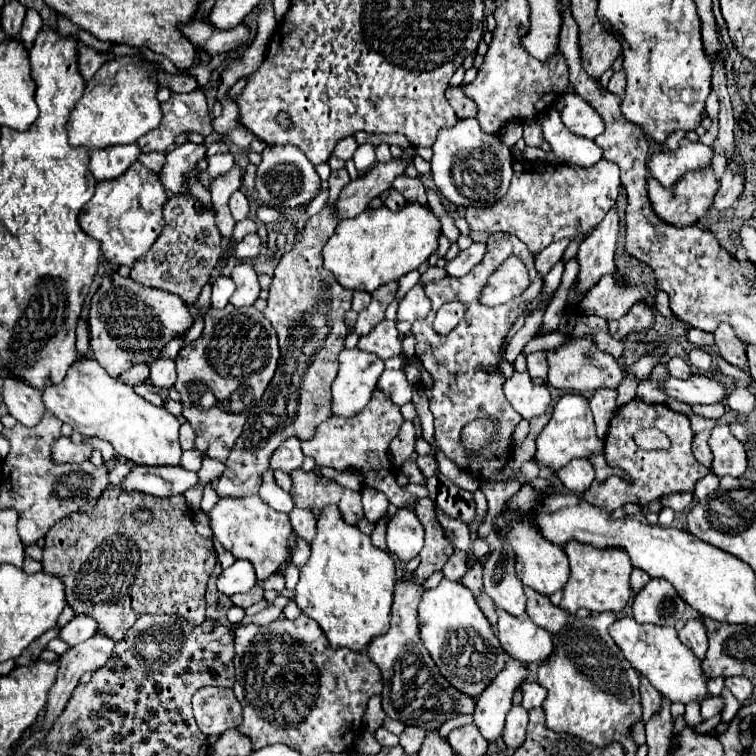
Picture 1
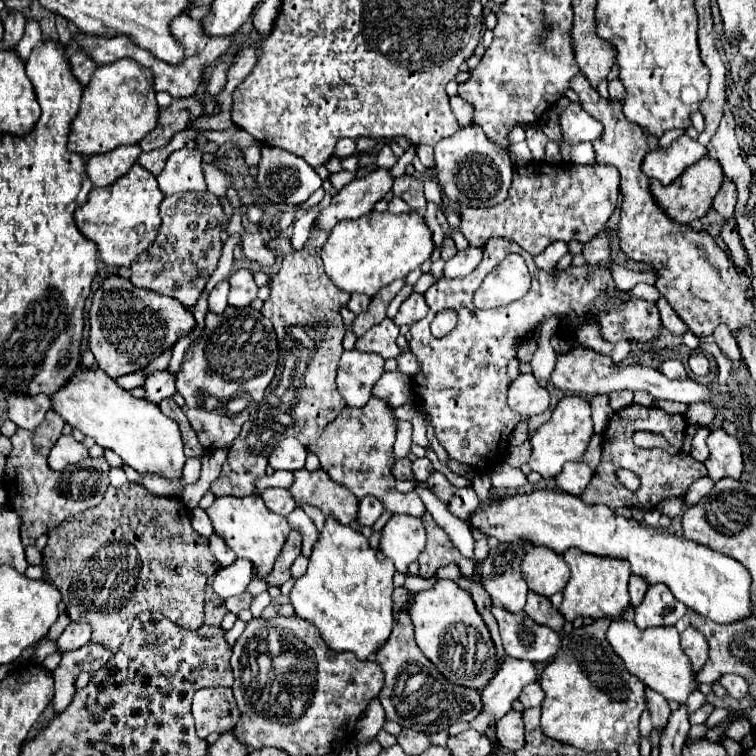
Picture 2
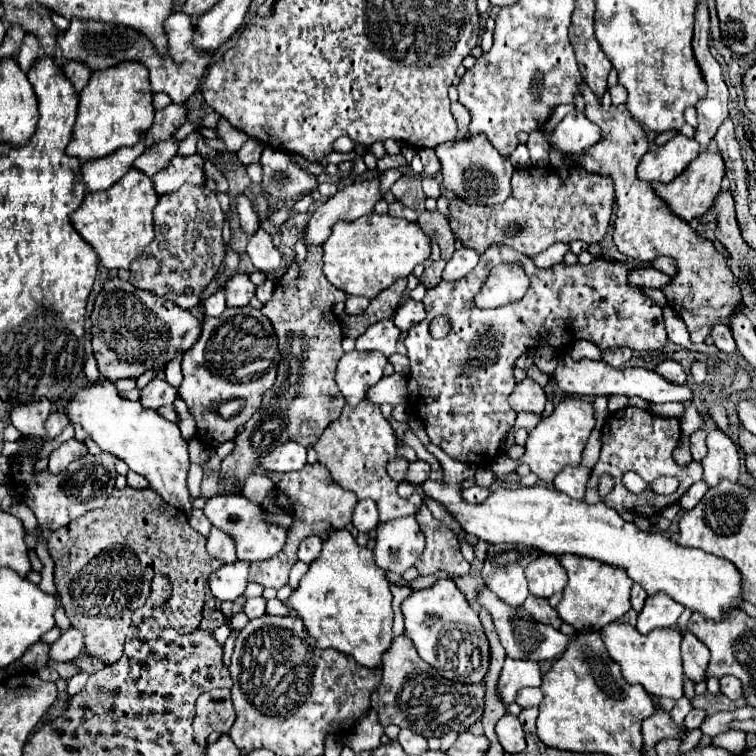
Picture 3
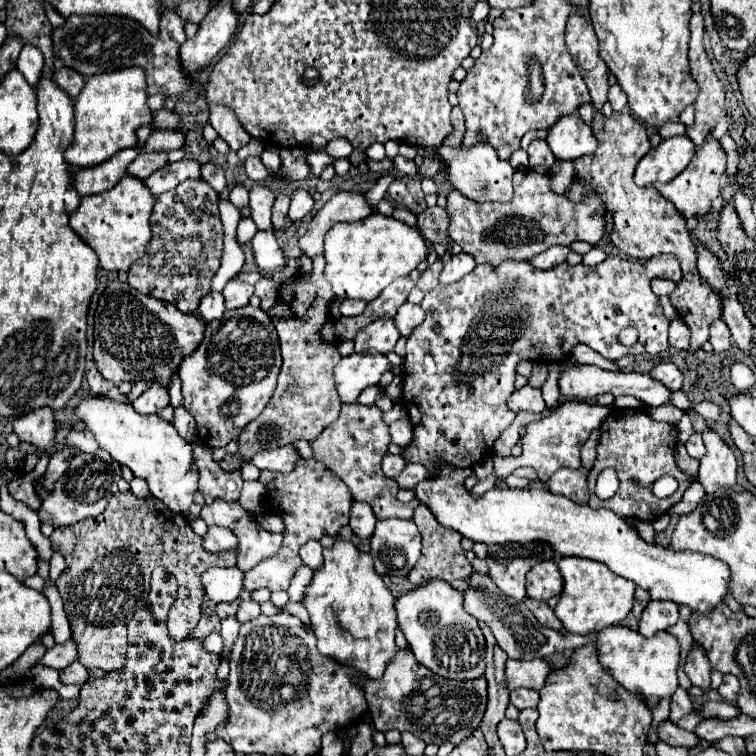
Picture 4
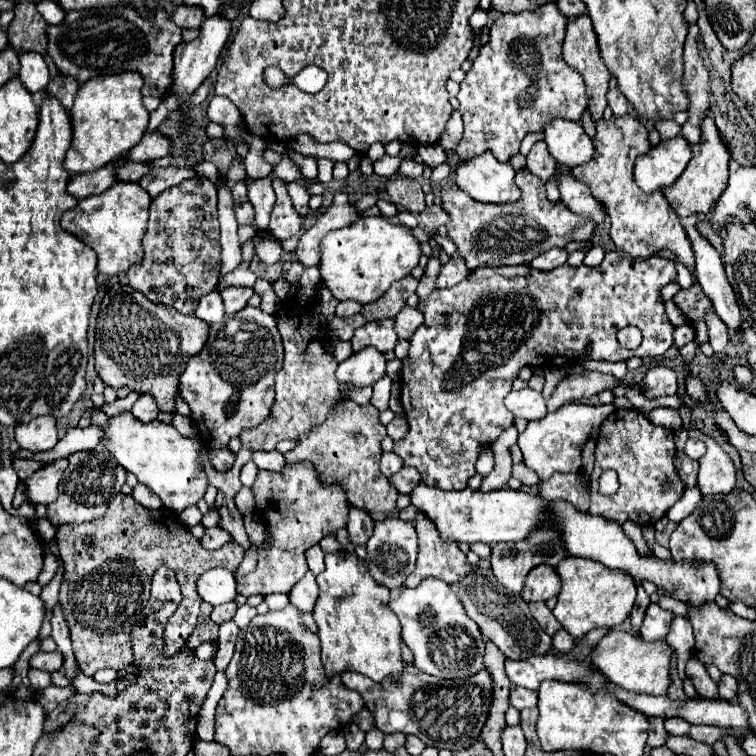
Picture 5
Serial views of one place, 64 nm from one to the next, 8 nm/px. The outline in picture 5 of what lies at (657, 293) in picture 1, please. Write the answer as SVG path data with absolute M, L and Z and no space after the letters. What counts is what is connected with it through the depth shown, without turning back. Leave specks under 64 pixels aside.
M682 324L682 326L676 326L676 328L674 328L674 346L676 346L676 348L681 349L682 346L686 346L692 338L694 338L692 326Z

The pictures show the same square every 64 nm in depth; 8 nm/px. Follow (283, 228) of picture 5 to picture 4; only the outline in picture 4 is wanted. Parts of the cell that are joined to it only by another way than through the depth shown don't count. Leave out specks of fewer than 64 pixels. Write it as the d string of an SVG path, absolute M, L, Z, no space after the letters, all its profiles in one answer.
M284 192L278 193L272 207L272 224L274 226L288 228L292 224L292 220L286 218L288 206L290 206L290 196L286 196Z

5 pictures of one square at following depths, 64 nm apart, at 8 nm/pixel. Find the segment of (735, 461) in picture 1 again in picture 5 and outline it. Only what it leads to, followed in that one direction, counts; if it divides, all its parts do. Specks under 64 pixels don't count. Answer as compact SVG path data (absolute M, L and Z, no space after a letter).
M698 432L698 438L706 444L706 454L700 458L698 488L704 496L728 494L736 486L736 470L732 458L722 450L722 446L708 434Z

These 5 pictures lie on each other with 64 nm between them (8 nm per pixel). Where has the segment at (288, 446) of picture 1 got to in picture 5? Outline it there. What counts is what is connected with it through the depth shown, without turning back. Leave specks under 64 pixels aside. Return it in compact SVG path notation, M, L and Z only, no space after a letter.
M258 450L252 454L252 460L258 468L262 470L272 470L272 472L282 472L282 468L286 466L286 460L284 460L284 454L278 452L278 450Z

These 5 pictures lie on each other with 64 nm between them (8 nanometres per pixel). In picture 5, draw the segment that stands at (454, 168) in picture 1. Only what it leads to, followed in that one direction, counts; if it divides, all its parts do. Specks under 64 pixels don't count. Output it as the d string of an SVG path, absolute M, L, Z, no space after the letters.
M490 150L470 160L458 158L454 176L458 188L478 202L506 204L520 198L520 190L514 184L514 168L508 162L498 162Z

